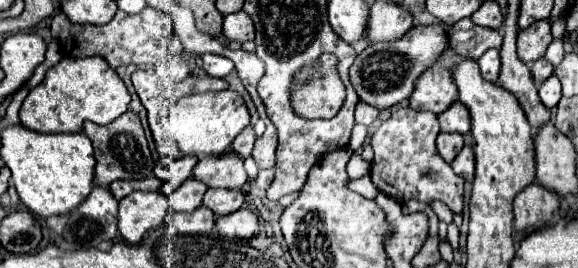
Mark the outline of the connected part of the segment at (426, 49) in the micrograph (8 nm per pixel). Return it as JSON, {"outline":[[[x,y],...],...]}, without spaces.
{"outline":[[[414,26],[400,40],[370,44],[362,54],[356,56],[350,68],[350,80],[366,104],[382,110],[402,100],[408,100],[414,92],[416,80],[438,60],[438,56],[448,48],[448,34],[442,26]]]}

